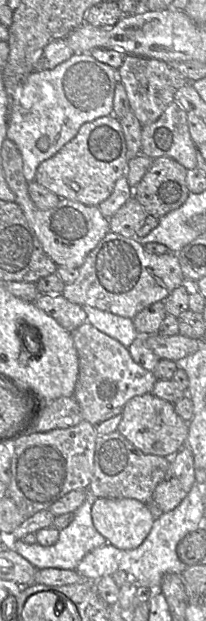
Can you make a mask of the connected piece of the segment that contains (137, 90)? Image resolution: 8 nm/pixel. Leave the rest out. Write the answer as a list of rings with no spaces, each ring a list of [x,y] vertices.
[[[126,55],[118,69],[118,82],[121,81],[124,85],[130,109],[143,127],[157,121],[166,108],[174,102],[175,90],[168,80],[170,68],[171,65],[162,60]]]

